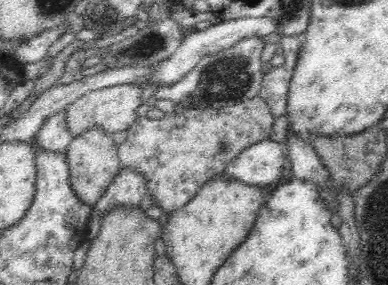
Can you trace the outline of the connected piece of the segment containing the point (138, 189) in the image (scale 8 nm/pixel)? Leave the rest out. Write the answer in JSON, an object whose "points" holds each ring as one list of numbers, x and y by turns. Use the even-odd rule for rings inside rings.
{"points":[[121,167,113,183,97,200,96,207,101,216,117,205,137,207,146,193,148,193,146,177,143,177,132,167]]}

